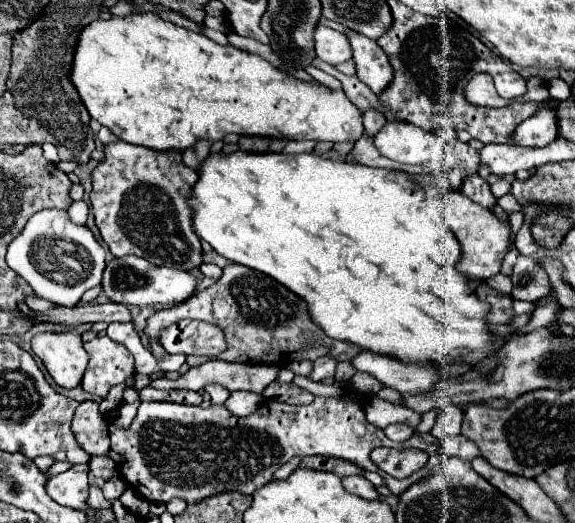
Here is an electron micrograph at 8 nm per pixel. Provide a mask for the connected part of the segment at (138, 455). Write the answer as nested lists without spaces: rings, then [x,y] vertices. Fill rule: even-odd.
[[[345,394],[333,398],[315,396],[315,400],[307,406],[293,406],[279,400],[267,400],[267,404],[261,404],[253,414],[239,418],[229,414],[225,406],[201,408],[177,402],[141,402],[133,422],[123,428],[115,426],[111,418],[101,414],[97,402],[87,400],[79,404],[71,430],[83,450],[113,458],[119,470],[123,468],[121,474],[127,484],[133,484],[133,490],[141,498],[163,504],[173,498],[195,504],[217,496],[219,492],[253,494],[273,478],[279,466],[297,454],[335,456],[349,460],[363,470],[379,470],[369,460],[369,452],[373,448],[423,448],[429,454],[429,460],[421,470],[403,480],[389,474],[383,476],[385,486],[399,496],[411,484],[425,478],[439,458],[439,440],[431,432],[415,432],[405,442],[389,440],[379,426],[367,422],[363,404],[359,400],[349,400]]]

